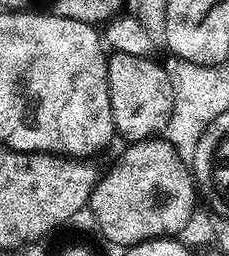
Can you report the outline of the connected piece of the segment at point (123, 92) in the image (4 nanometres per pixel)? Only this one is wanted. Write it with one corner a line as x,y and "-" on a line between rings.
112,51
107,62
109,102
113,110
115,131
128,141
150,140
164,131
173,112
171,74
150,55
138,56

